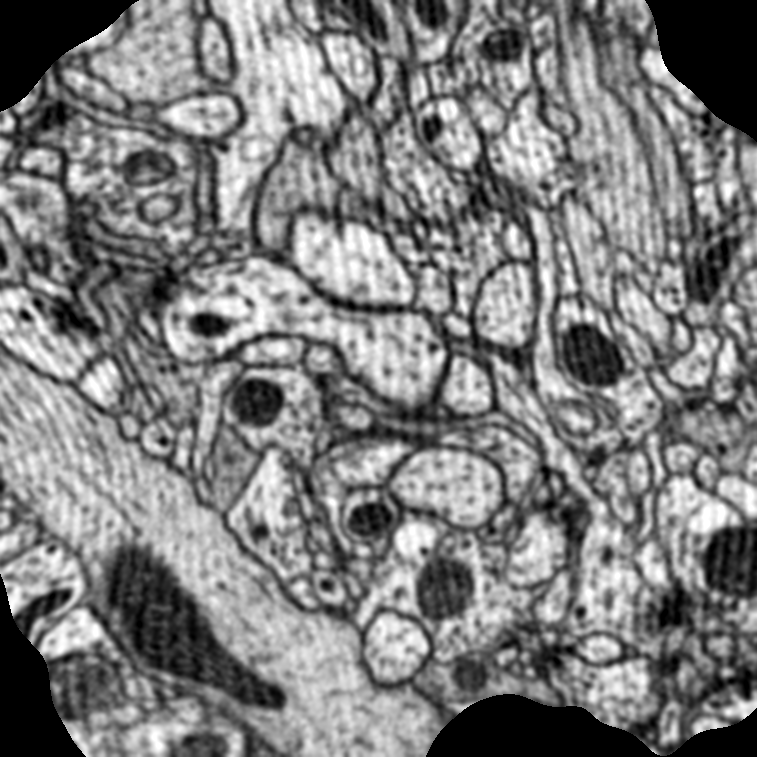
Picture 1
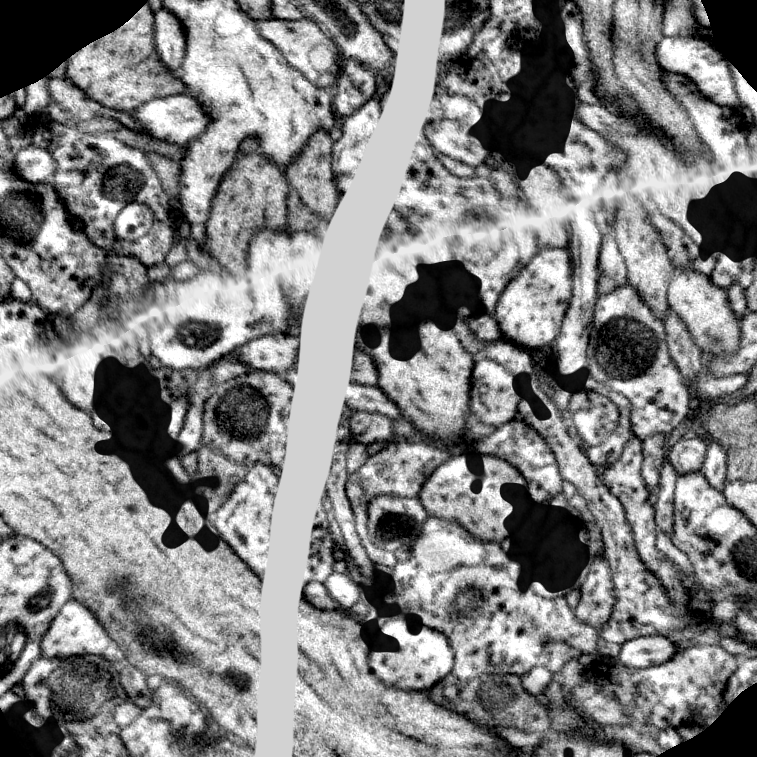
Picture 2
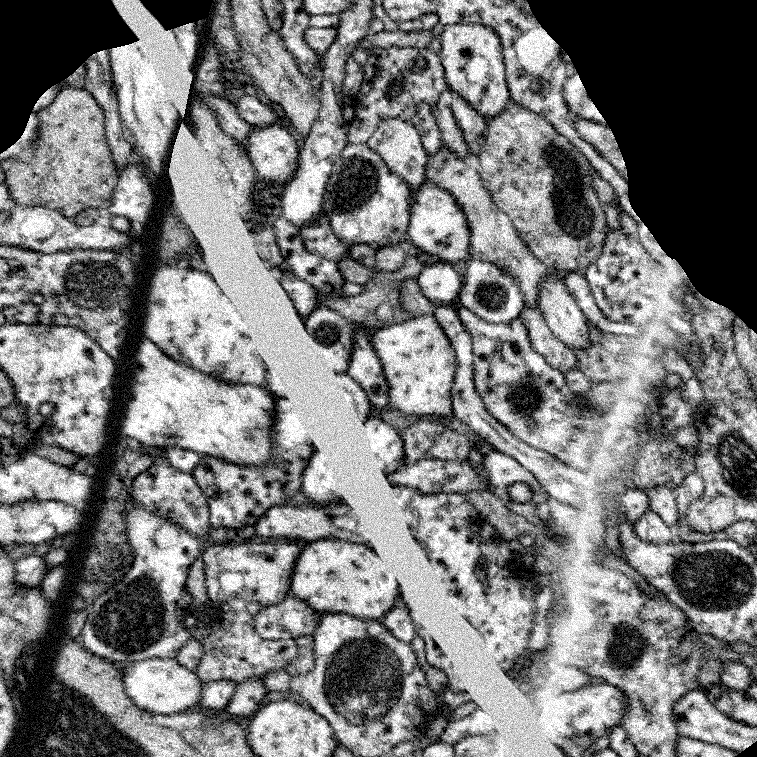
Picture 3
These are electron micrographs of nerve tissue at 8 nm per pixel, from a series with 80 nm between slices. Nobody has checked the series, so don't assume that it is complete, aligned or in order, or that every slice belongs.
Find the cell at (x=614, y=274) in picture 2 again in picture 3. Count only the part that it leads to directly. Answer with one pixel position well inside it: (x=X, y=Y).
(x=492, y=295)

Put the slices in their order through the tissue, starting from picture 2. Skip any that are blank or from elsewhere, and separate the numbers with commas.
2, 1, 3

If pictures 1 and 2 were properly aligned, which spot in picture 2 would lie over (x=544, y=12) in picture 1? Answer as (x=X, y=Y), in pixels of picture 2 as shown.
(x=567, y=3)

